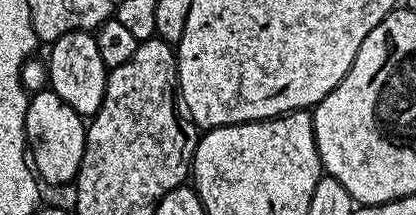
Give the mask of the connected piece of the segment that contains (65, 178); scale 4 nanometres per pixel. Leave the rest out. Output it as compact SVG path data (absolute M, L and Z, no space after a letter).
M44 89L34 92L27 102L26 135L31 163L38 178L44 184L70 184L79 172L84 156L87 136L84 118L61 101L55 91Z

